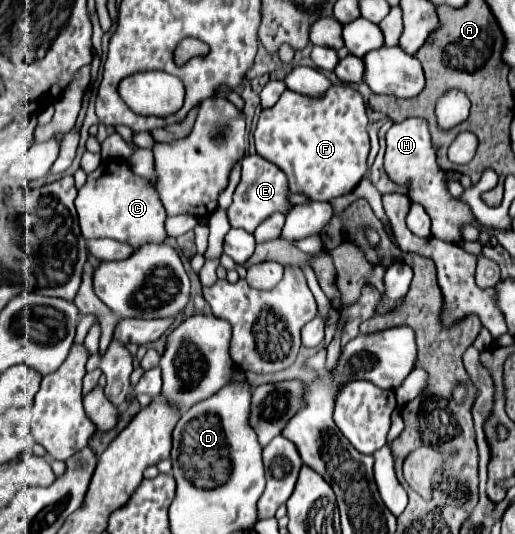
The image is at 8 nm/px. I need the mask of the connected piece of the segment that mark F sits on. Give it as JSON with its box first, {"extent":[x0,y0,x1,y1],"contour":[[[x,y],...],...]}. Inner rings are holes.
{"extent":[254,85,370,200],"contour":[[[332,85],[328,92],[328,98],[322,100],[310,100],[298,92],[286,90],[280,100],[272,108],[264,108],[258,118],[258,126],[254,132],[256,152],[274,162],[284,170],[290,182],[290,192],[302,192],[308,194],[312,200],[332,200],[336,196],[348,194],[354,190],[354,186],[362,180],[366,174],[366,156],[370,152],[370,140],[368,140],[368,116],[366,116],[366,100],[358,90],[348,85]],[[334,90],[342,90],[342,94],[334,94]]]}

